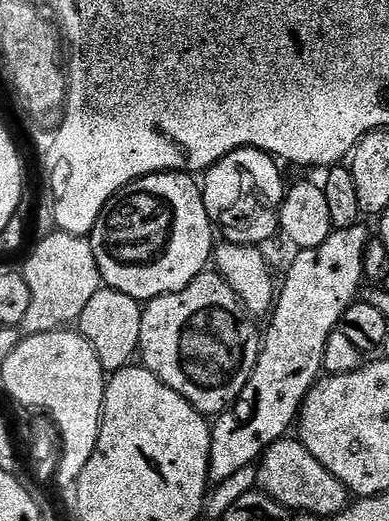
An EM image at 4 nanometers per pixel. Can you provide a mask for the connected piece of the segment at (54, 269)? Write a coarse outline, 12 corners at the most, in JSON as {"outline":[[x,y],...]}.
{"outline":[[53,230],[22,272],[25,336],[77,322],[101,289],[87,238]]}

